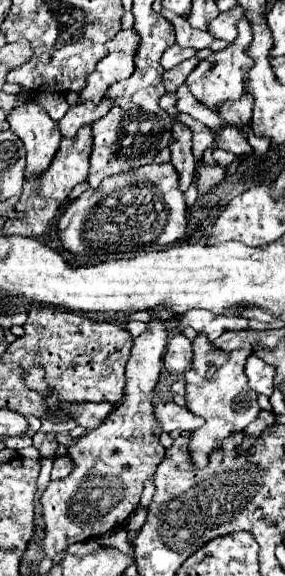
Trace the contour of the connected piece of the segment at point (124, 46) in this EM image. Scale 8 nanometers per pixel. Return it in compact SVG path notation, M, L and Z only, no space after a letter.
M121 29L109 43L109 55L103 57L97 69L87 77L87 85L81 91L81 103L93 101L99 103L107 89L121 79L127 79L135 71L135 53L137 53L137 33L131 29Z

